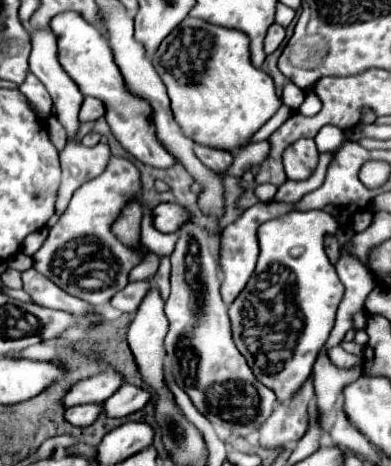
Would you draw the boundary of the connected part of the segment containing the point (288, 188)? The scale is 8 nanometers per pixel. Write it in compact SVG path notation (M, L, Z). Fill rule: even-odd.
M322 153L316 171L314 171L312 177L306 179L306 181L292 181L292 179L286 179L286 181L278 187L278 193L274 195L274 201L276 201L276 203L290 203L290 205L296 205L306 193L318 189L318 187L322 185L322 181L324 181L324 175L326 175L326 169L328 169L330 159L332 159L332 153Z

